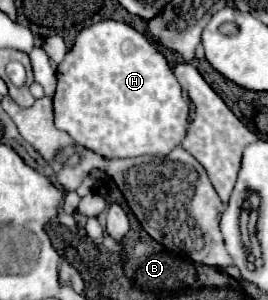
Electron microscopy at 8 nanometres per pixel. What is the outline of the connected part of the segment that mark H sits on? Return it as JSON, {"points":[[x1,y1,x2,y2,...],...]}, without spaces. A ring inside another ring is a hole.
{"points":[[101,20,83,28,73,48,57,66,57,90,53,96,55,126,71,134,71,138,105,158,129,156,165,156,181,146,189,130,189,102,183,98,181,86,157,46,141,32,125,22]]}

